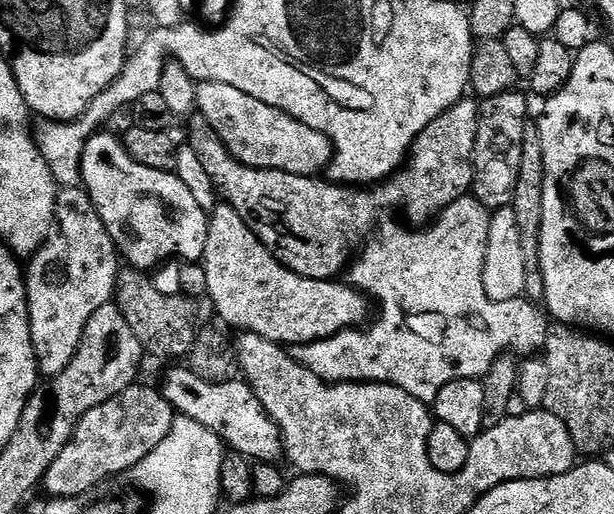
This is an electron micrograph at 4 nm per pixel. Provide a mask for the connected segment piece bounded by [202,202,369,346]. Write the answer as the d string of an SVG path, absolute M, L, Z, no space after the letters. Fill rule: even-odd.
M217 203L208 217L208 237L202 263L206 270L207 299L212 300L217 314L230 327L240 328L241 333L258 334L261 340L281 346L313 344L350 328L360 328L369 319L369 301L363 292L356 291L347 283L311 280L294 274L274 258L272 251L255 234L248 231L242 218L238 218L238 214L226 203Z

